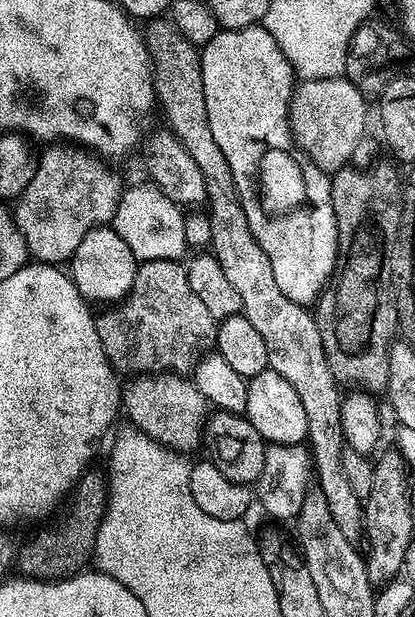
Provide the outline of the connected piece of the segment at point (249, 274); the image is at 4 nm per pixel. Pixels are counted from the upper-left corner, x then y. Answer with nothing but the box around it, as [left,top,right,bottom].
[142,20,365,546]

